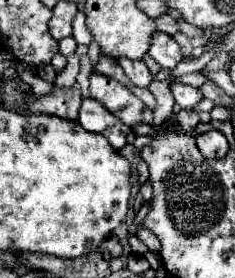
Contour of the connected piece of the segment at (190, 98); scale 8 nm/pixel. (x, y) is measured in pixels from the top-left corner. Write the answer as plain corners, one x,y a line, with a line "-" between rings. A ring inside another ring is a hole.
171,83
171,91
173,91
173,97
175,97
175,103
181,109
193,109
193,107
197,107
199,101
203,101
201,91
197,91
195,87
189,87
189,85

